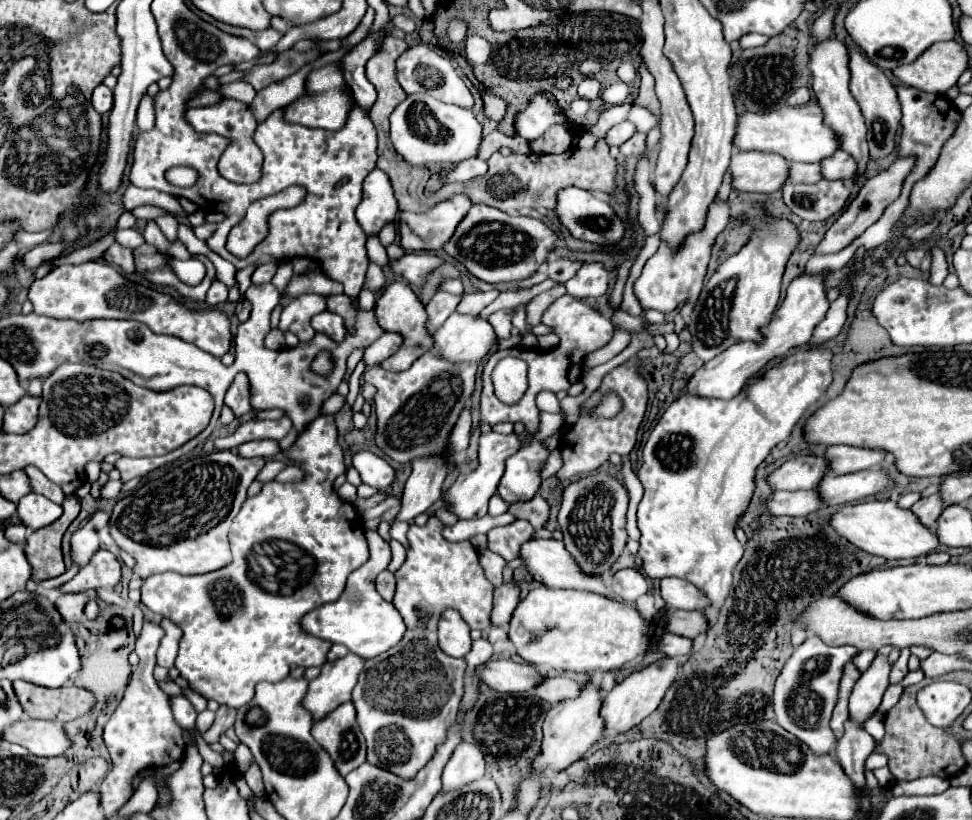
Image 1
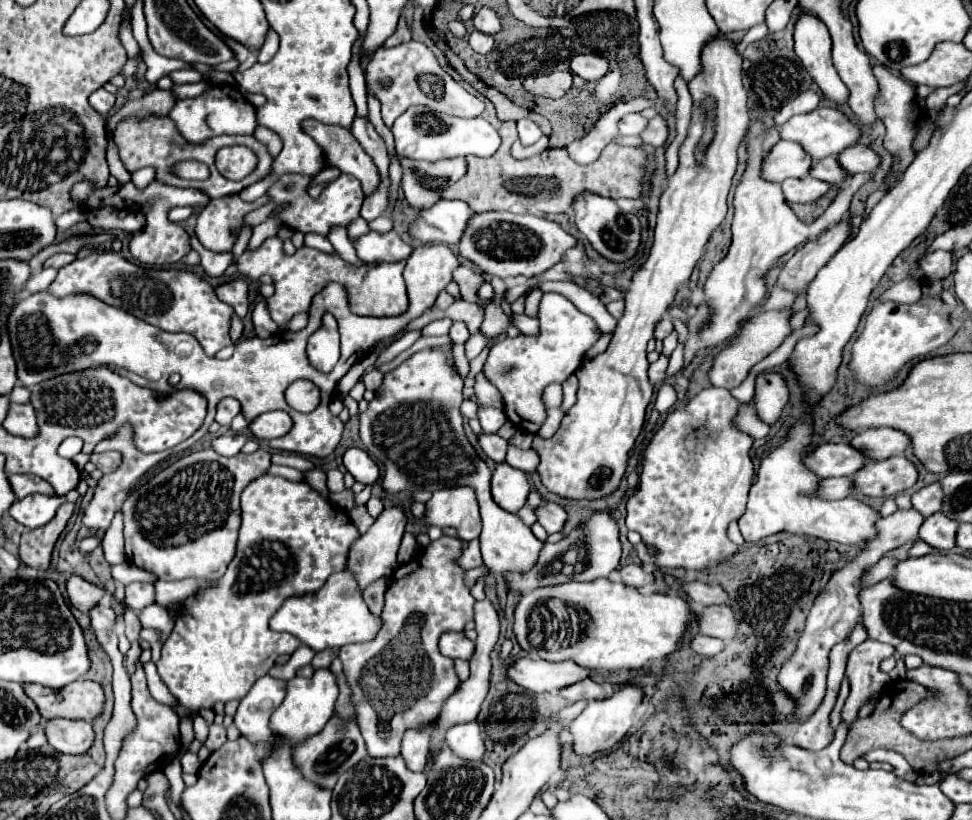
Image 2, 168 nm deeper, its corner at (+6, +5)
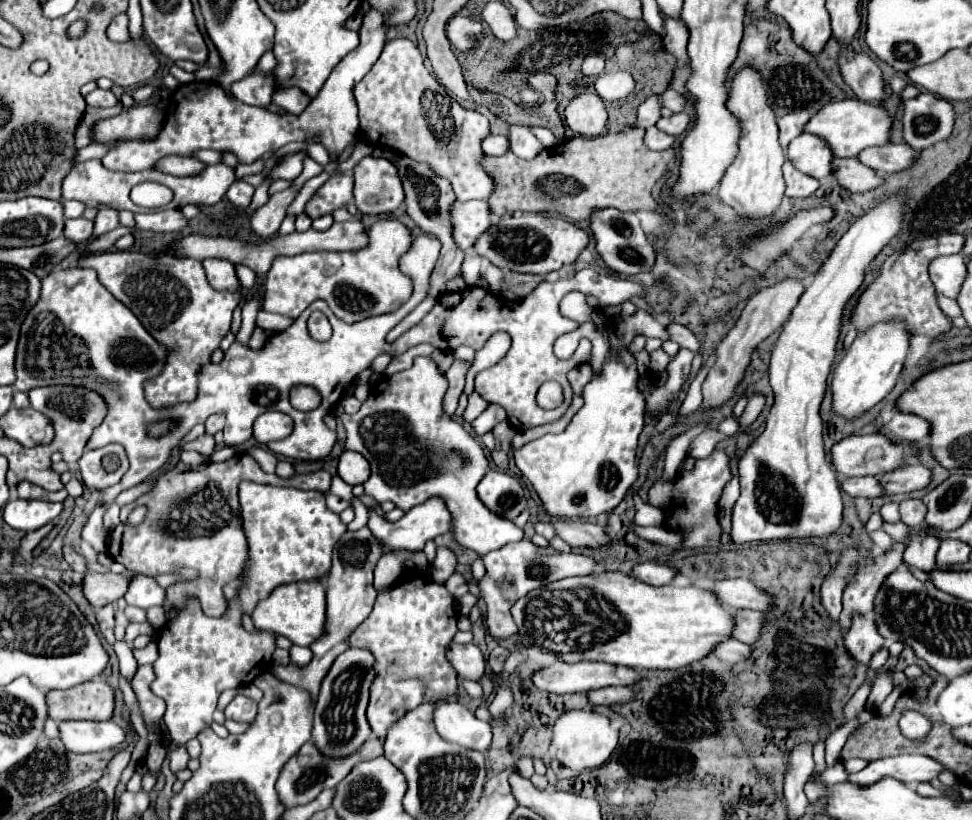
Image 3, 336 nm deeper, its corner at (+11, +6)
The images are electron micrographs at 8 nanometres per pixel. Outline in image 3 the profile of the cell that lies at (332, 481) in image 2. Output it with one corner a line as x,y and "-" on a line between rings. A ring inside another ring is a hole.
241,452
227,462
203,462
201,466
189,468
187,472
175,472
173,468
157,478
157,484
151,492
121,508
121,526
109,534
107,546
107,552
115,562
123,564
127,570
147,576
175,572
179,568
195,568
199,572
197,580
179,582
167,588
167,618
177,616
177,610
185,604
187,596
197,596
207,616
223,616
227,612
223,586
237,580
245,570
245,560
249,560
239,512
241,506
237,498
237,488
243,480
319,492
327,492
331,486
331,474
327,470
297,474
291,480
281,480
275,474
265,474
249,454
-
141,504
149,508
145,522
141,526
127,526
125,522
129,512

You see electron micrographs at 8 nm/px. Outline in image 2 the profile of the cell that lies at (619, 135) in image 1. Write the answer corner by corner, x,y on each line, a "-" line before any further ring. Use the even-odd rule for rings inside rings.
628,113
618,121
620,135
640,135
646,127
646,119
638,113

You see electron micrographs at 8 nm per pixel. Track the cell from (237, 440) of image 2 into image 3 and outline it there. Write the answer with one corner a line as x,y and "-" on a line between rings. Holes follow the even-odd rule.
203,434
203,436
199,436
197,440
187,442
187,444
181,446
181,450
195,450
195,452
207,456
207,458
213,454
213,448
215,448
215,440
213,440
213,436
209,436
209,434

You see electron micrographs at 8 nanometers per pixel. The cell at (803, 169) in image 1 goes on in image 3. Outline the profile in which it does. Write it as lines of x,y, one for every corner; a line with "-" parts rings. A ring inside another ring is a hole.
835,158
833,162
835,162
833,176
849,192
867,192
885,182
885,178
879,176
879,172
875,172
873,168
867,168
857,158

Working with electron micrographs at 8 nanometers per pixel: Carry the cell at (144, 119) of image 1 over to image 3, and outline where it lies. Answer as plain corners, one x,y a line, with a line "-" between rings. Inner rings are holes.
117,16
113,18
111,26
109,26
109,38
115,42
125,42
129,38
129,30
127,30
127,16

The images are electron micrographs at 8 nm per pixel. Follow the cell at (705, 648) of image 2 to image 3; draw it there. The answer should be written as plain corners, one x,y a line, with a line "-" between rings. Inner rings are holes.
725,640
715,650
717,658
725,660
727,664
737,664
741,660
747,660
749,652
751,652
751,646
743,644
743,642
737,642
737,640

